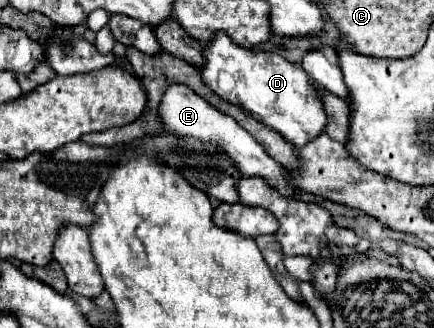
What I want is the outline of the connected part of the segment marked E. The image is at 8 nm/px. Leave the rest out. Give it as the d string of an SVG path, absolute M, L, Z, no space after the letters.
M170 83L160 99L158 117L162 119L164 127L170 133L174 133L176 137L180 137L180 139L192 137L192 139L198 139L202 145L210 145L210 147L222 151L238 167L242 177L260 175L272 187L276 187L282 195L290 197L294 193L294 189L290 189L290 185L282 185L280 163L276 163L272 157L268 157L266 151L262 149L262 145L258 145L258 141L246 129L242 129L232 117L220 113L214 105L210 105L206 99L202 99L198 93L194 93L190 87L182 85L182 83Z

